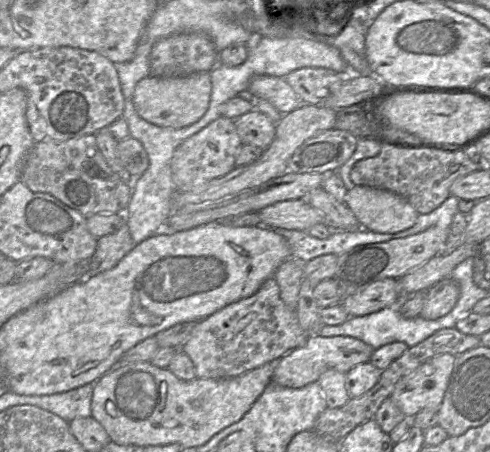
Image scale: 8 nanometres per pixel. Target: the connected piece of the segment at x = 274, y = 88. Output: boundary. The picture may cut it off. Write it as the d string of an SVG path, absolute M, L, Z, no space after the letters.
M255 77L249 90L257 97L269 101L282 115L286 115L301 105L301 99L283 77Z

